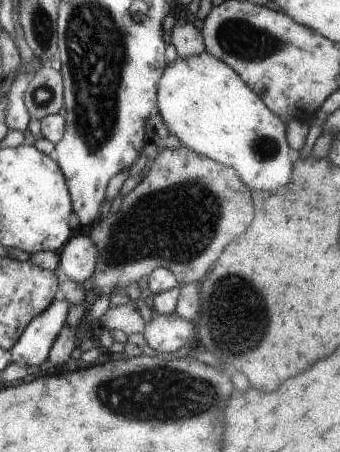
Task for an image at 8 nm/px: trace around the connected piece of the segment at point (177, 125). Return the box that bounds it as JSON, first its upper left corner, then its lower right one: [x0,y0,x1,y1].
[157,50,299,190]

